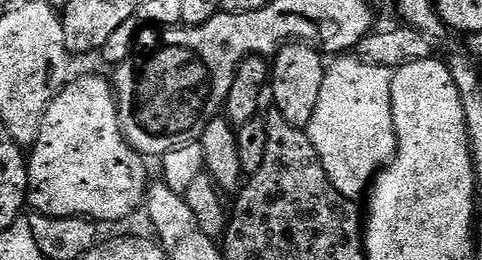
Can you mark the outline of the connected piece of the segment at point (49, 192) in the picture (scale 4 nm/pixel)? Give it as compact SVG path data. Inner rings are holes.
M81 76L70 79L65 89L45 107L41 129L27 156L29 194L27 204L33 212L55 218L84 216L86 220L125 220L145 202L146 157L127 143L121 132L117 97L112 83L101 76Z

